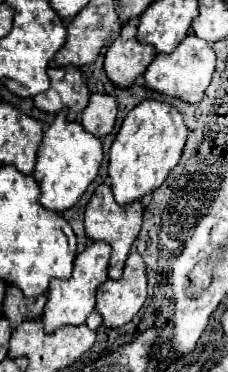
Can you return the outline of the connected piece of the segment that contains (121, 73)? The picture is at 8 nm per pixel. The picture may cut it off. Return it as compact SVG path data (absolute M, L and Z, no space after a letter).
M118 38L108 46L104 58L104 70L116 86L132 86L134 80L154 60L156 50L150 44L140 44L136 38Z

